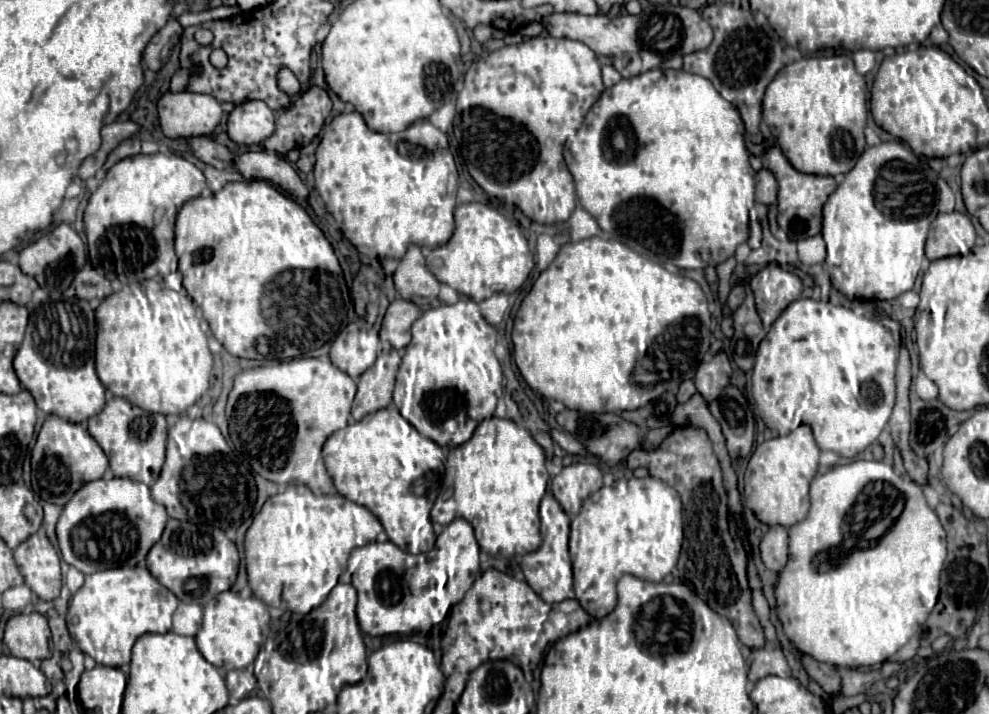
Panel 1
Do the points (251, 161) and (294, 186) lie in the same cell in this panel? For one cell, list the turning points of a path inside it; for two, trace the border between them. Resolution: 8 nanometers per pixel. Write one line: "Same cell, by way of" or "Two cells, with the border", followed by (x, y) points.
Same cell, by way of (274, 169)

